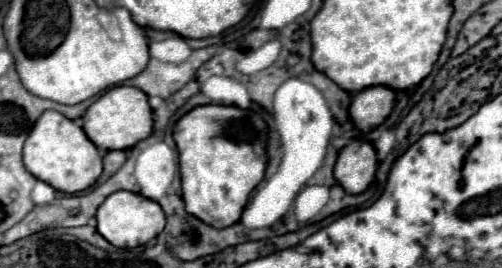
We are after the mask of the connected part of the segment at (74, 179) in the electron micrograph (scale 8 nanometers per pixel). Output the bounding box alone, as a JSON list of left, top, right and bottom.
[24,110,102,194]

